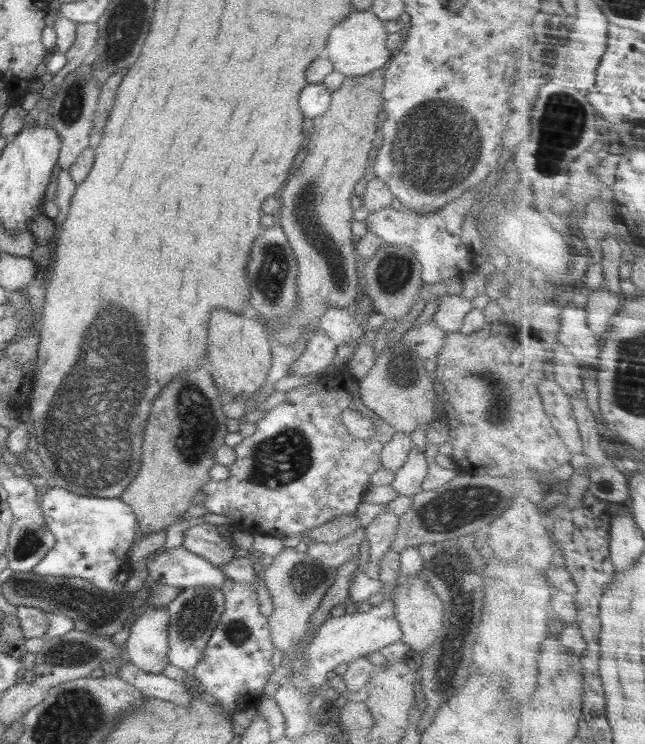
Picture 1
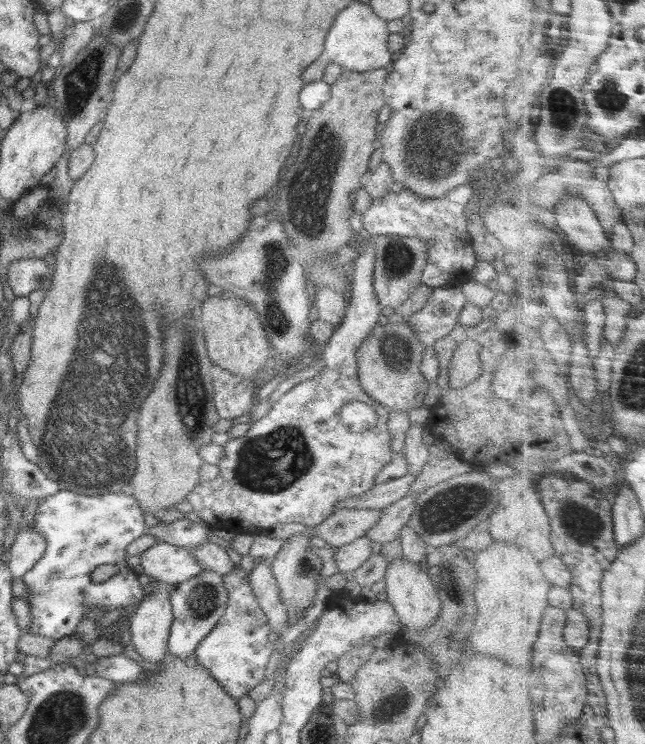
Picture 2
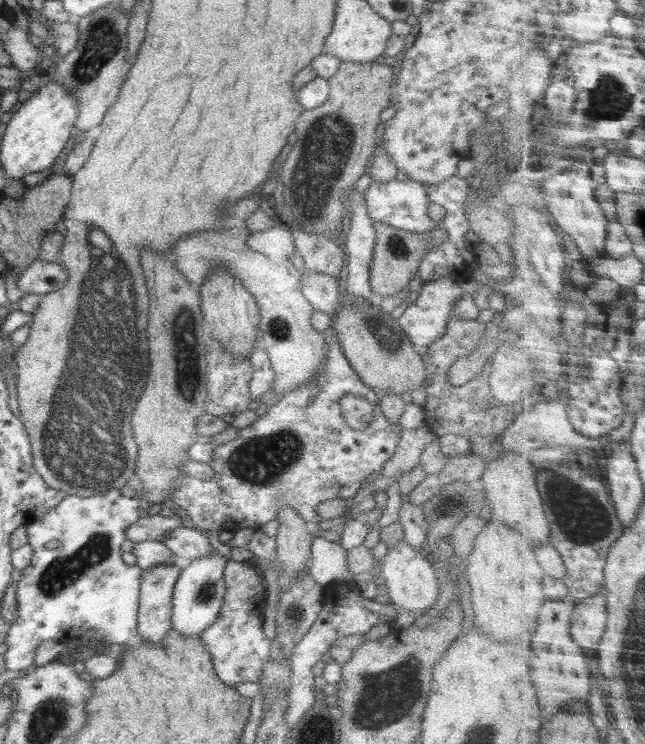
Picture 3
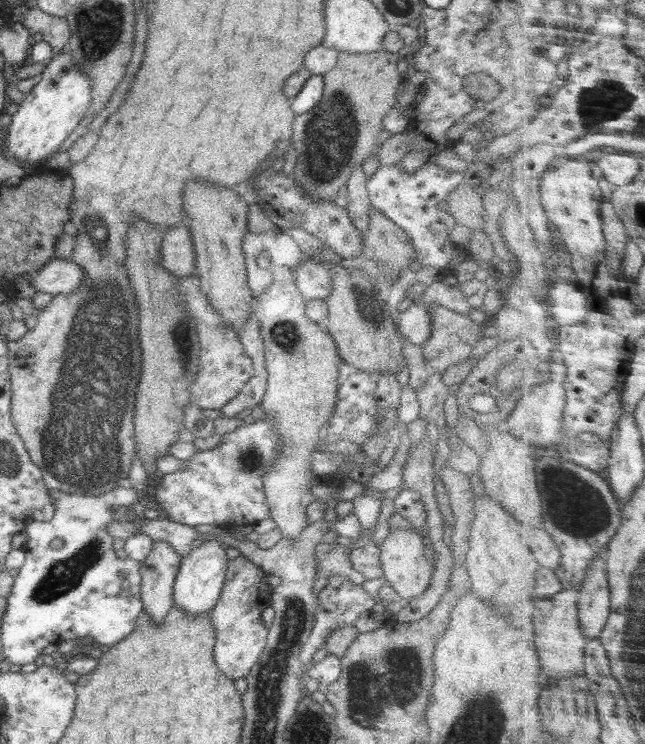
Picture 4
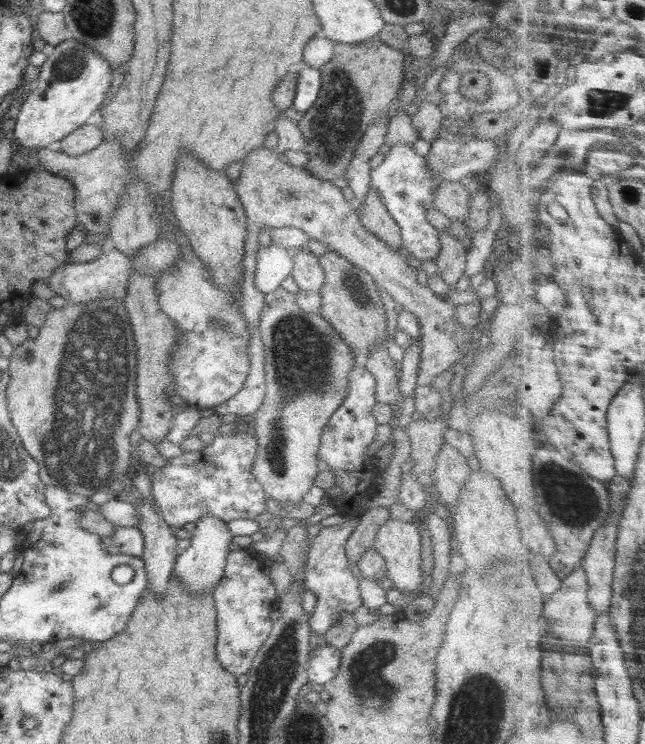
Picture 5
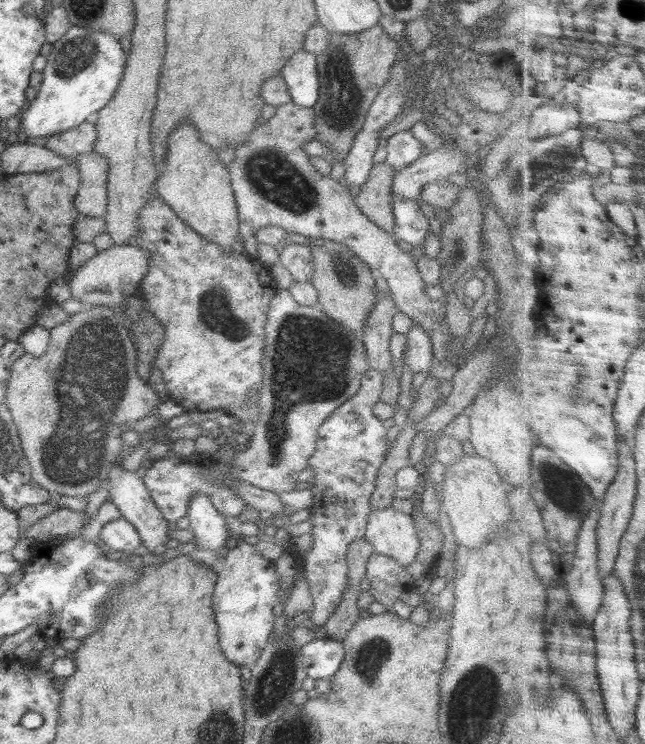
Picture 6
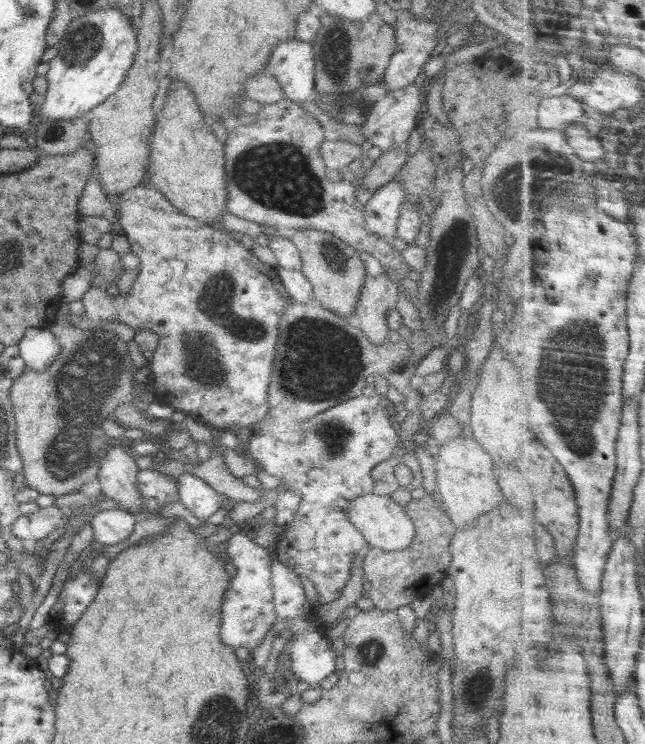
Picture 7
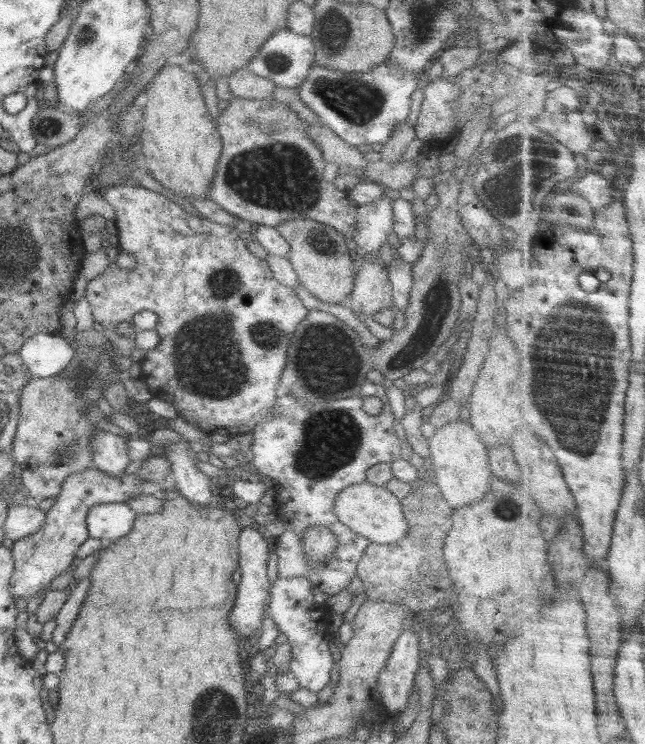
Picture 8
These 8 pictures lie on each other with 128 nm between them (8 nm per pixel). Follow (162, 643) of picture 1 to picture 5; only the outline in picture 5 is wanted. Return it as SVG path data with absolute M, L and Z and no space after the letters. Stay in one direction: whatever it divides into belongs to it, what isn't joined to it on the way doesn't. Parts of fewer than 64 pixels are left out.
M142 500L136 507L140 513L138 528L144 535L141 559L146 566L148 586L156 596L160 596L173 578L173 568L181 550L173 528L164 522L148 500Z

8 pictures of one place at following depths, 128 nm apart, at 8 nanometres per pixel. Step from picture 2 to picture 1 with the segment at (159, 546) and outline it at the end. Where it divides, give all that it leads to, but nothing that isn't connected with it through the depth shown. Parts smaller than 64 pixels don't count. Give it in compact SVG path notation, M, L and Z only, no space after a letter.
M182 546L157 550L146 558L146 566L150 579L180 589L212 586L221 590L227 580L222 569Z

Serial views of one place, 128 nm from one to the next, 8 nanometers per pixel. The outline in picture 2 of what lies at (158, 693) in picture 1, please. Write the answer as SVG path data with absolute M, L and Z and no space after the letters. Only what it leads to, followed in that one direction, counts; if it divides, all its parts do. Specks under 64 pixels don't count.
M124 654L92 659L96 669L95 676L100 676L114 682L142 682L148 676L148 673L142 669L138 662Z

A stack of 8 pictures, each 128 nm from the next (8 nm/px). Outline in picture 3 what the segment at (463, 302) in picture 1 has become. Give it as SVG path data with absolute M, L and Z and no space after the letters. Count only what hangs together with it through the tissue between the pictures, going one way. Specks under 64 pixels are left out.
M450 277L440 278L432 282L424 283L420 293L410 298L408 308L397 320L402 331L409 337L418 349L437 342L446 333L448 322L453 316L454 306L464 294L461 285Z

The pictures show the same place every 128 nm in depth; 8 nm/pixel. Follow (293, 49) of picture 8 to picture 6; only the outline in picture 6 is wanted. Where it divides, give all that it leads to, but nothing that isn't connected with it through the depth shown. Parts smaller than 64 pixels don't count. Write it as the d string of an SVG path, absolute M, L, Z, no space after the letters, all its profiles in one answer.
M302 49L282 66L280 75L290 91L293 104L312 108L319 98L320 81L316 68L316 57Z

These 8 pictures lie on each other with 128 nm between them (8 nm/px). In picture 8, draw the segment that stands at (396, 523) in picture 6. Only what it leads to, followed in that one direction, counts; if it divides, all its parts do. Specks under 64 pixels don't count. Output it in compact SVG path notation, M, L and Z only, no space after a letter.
M364 481L362 484L352 484L344 490L338 491L334 500L334 514L350 530L368 538L370 542L380 545L390 545L402 540L408 532L408 521L401 509L401 501L387 488L370 484Z

